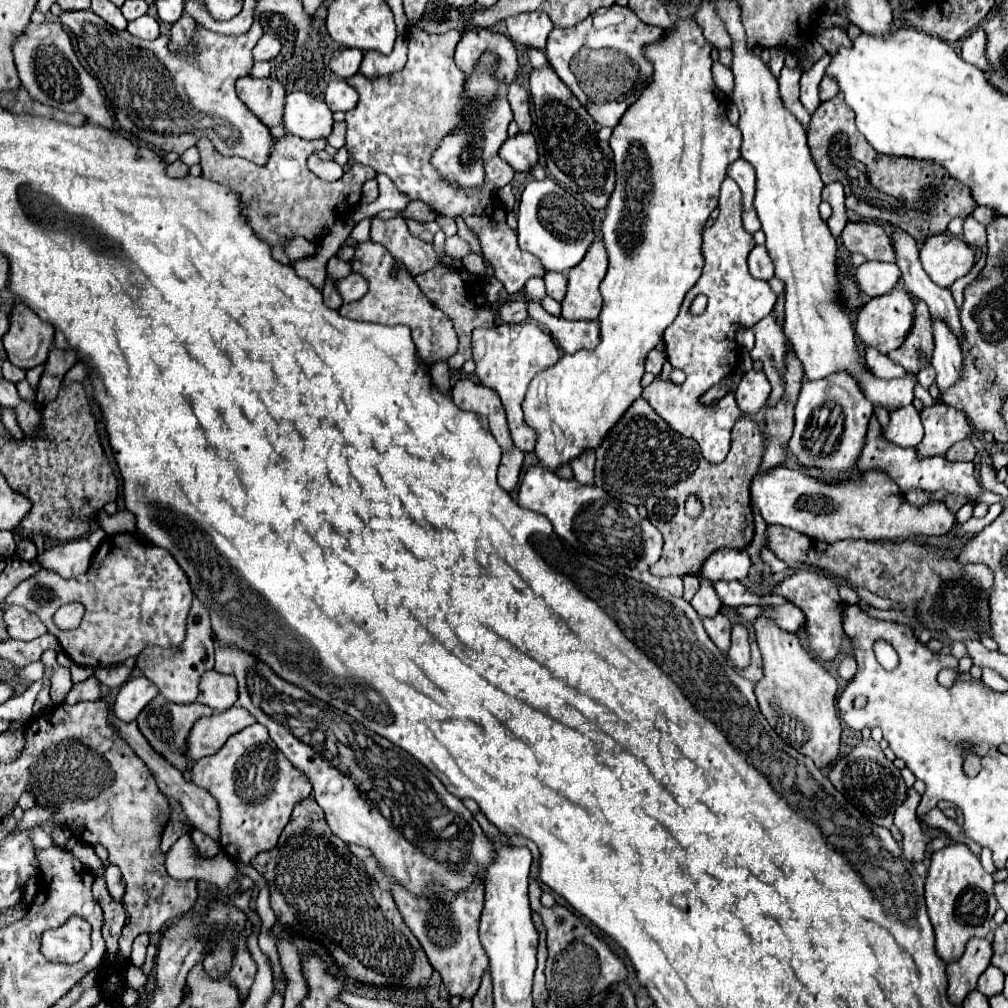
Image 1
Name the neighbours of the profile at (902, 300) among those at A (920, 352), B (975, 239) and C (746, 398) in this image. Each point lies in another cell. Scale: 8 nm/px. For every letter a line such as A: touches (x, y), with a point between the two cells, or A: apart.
A: touches (909, 330)
B: apart
C: apart

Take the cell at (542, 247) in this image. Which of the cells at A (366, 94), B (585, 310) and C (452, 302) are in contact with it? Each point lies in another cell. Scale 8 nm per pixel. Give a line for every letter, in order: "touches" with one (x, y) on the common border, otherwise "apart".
A: touches (529, 252)
B: touches (582, 257)
C: apart

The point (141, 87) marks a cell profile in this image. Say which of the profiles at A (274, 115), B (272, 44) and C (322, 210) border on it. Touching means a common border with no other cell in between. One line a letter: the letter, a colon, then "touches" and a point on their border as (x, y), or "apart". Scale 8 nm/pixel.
A: touches (245, 104)
B: touches (254, 47)
C: touches (238, 156)

